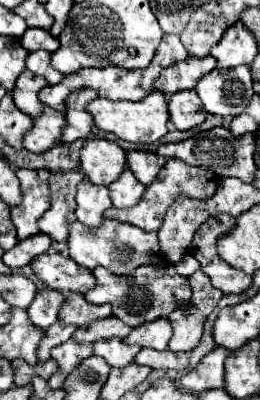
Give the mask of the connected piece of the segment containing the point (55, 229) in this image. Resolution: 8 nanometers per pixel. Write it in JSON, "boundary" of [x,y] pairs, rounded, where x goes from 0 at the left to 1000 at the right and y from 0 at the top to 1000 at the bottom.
{"boundary":[[[235,428],[188,438],[196,518],[150,548],[158,583],[204,603],[258,603],[265,563],[288,558],[288,473],[312,458],[312,428]]]}

